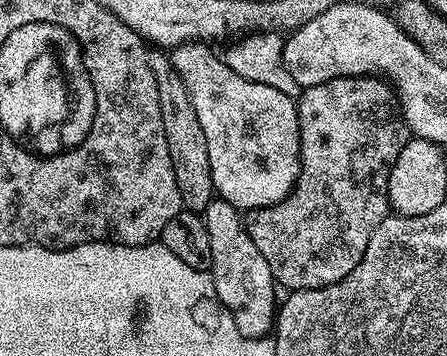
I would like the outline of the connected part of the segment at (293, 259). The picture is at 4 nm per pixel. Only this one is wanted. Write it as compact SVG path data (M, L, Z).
M360 75L339 77L314 87L306 87L300 94L297 99L297 112L299 113L299 137L301 138L301 172L297 178L297 184L293 186L293 192L283 201L279 201L270 207L258 207L248 216L245 223L246 233L251 237L251 241L255 241L259 253L263 253L267 265L271 265L274 280L282 288L285 286L285 289L289 291L306 291L307 289L319 289L327 285L335 285L339 281L343 281L343 277L347 277L347 273L351 273L351 269L355 269L355 265L359 265L363 253L367 253L367 241L371 241L371 233L375 233L378 225L391 213L389 174L407 138L405 116L401 114L397 93L384 78L362 77Z

